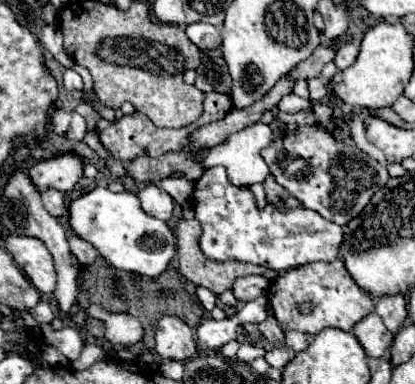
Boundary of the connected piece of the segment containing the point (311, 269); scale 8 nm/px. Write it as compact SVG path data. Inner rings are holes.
M342 259L330 263L318 261L282 273L276 281L272 281L268 289L268 301L272 307L272 315L280 321L280 325L284 325L286 331L294 329L308 335L316 335L326 327L352 331L352 327L374 307L374 299L368 293L360 291L360 287L346 271ZM304 301L312 305L312 313L300 313L300 305L304 305Z

